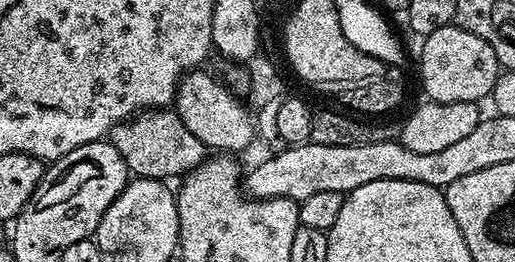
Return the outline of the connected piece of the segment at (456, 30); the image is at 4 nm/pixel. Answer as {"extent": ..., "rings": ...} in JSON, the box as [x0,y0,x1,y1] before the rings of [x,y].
{"extent":[421,25,499,104],"rings":[[[450,25],[435,29],[435,33],[424,36],[421,47],[421,87],[425,90],[424,98],[434,103],[454,103],[467,101],[480,104],[481,99],[488,100],[493,94],[493,86],[499,74],[499,64],[495,49],[467,33],[467,29]]]}

